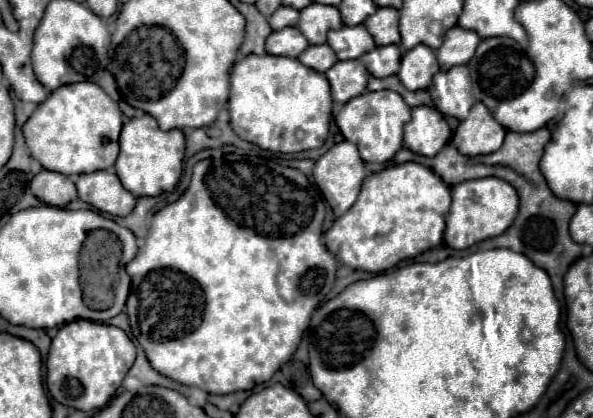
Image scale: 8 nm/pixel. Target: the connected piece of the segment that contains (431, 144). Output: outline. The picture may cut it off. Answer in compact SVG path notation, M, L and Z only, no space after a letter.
M412 108L412 120L404 126L404 146L422 156L436 156L448 142L452 130L436 108Z

